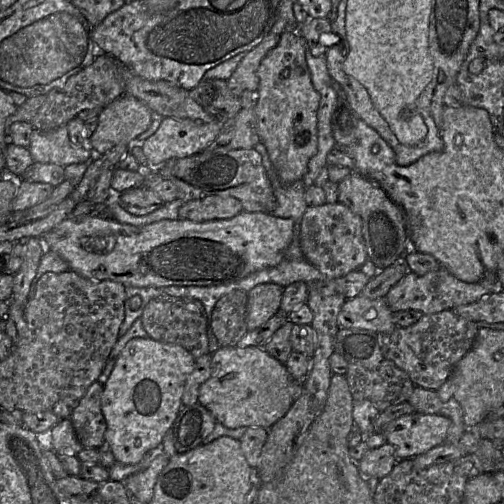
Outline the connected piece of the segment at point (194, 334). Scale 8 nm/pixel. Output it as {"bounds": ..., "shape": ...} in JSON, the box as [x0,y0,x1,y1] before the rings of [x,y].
{"bounds":[141,295,209,359],"shape":[[[160,295],[146,305],[141,316],[148,336],[154,340],[182,346],[194,359],[209,354],[208,317],[203,304],[193,298]]]}

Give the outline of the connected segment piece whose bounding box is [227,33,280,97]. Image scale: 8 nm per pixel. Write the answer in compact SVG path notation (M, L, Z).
M268 34L259 45L245 54L227 80L228 88L234 96L240 97L245 90L256 94L259 87L258 67L266 54L277 45L279 37L280 35Z

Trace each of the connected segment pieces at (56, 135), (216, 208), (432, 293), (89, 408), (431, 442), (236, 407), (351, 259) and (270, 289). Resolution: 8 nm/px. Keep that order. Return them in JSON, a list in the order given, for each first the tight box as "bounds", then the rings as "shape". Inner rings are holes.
[{"bounds":[29,125,91,166],"shape":[[[67,125],[51,131],[34,129],[31,135],[29,151],[33,162],[67,166],[75,163],[91,162],[90,147],[74,146],[68,135]]]},{"bounds":[179,196,243,222],"shape":[[[207,196],[184,203],[179,209],[179,219],[194,222],[230,219],[243,211],[242,203],[230,196]]]},{"bounds":[384,266,498,314],"shape":[[[440,266],[438,269],[424,275],[417,275],[408,271],[405,276],[388,291],[384,298],[394,313],[406,310],[417,310],[423,314],[434,314],[478,301],[497,288],[498,280],[496,272],[486,272],[479,282],[467,283],[459,280],[443,266]]]},{"bounds":[70,382,107,449],"shape":[[[93,382],[70,416],[76,436],[85,448],[98,449],[105,441],[107,424],[101,408],[103,388],[103,384]]]},{"bounds":[382,413,449,461],"shape":[[[413,413],[389,422],[382,433],[394,447],[397,461],[413,459],[442,444],[449,426],[447,417]]]},{"bounds":[198,347,294,430],"shape":[[[220,347],[212,354],[211,377],[200,386],[198,403],[227,428],[263,427],[269,430],[294,402],[293,381],[285,365],[263,348]]]},{"bounds":[300,202,368,280],"shape":[[[340,202],[307,207],[300,224],[300,247],[306,260],[323,274],[324,280],[340,278],[359,270],[368,260],[362,220]]]},{"bounds":[246,283,284,331],"shape":[[[274,283],[259,284],[247,292],[246,324],[248,331],[257,329],[280,310],[284,288]]]}]

